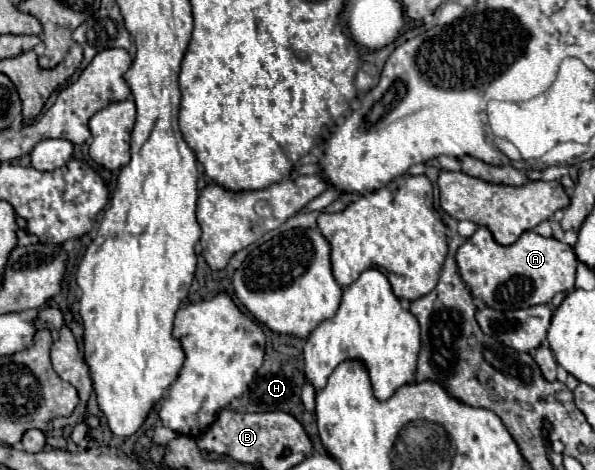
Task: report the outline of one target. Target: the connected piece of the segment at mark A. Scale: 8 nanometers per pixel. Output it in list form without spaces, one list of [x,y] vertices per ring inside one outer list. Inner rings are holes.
[[[480,226],[456,252],[460,278],[470,294],[494,310],[518,310],[546,304],[554,294],[574,290],[574,274],[578,258],[574,250],[556,240],[544,238],[534,230],[524,232],[514,244],[500,246],[488,228]]]

